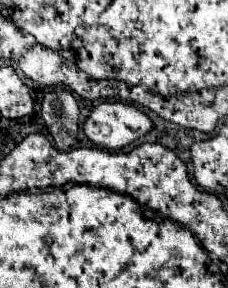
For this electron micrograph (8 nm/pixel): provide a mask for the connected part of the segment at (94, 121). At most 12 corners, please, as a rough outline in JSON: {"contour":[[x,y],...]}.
{"contour":[[101,102],[87,138],[121,150],[151,130],[131,104]]}

